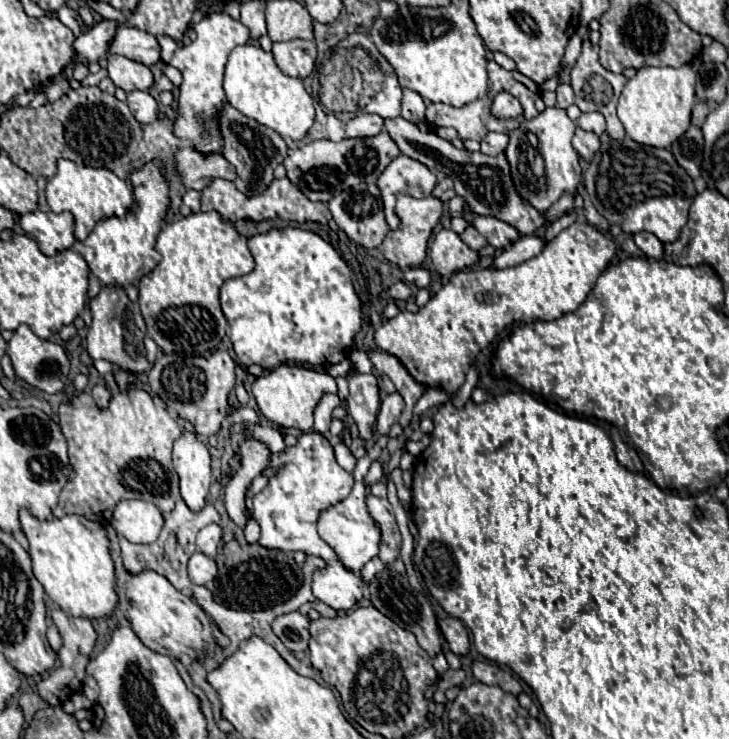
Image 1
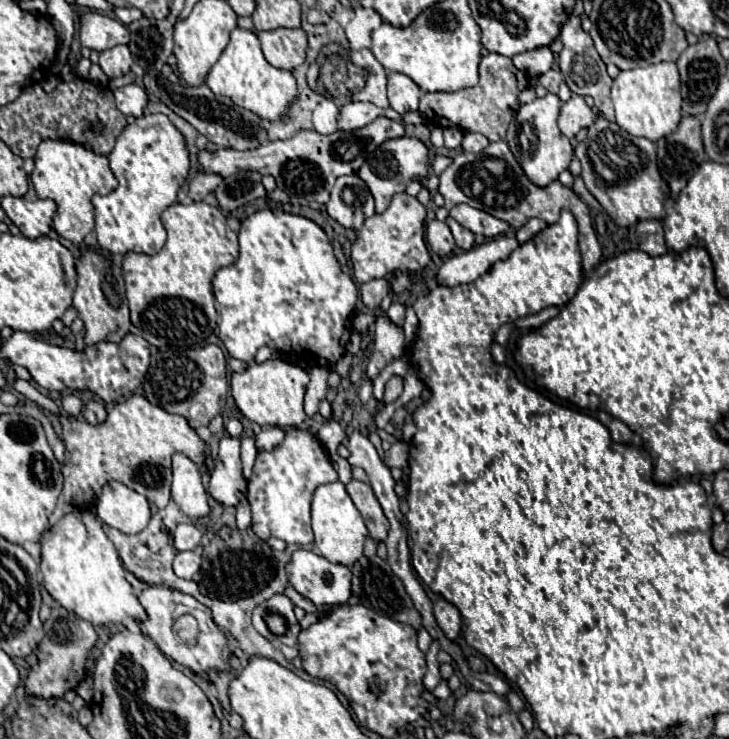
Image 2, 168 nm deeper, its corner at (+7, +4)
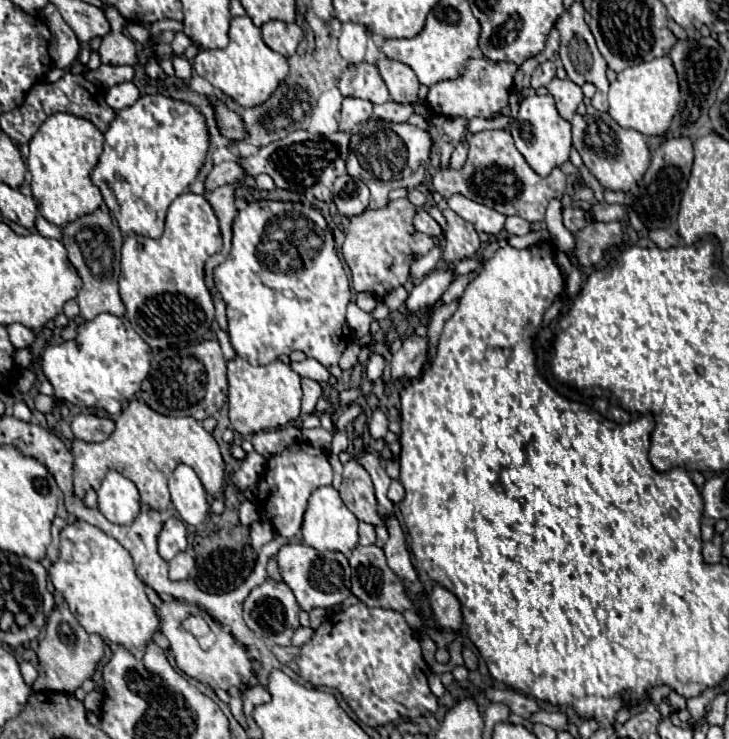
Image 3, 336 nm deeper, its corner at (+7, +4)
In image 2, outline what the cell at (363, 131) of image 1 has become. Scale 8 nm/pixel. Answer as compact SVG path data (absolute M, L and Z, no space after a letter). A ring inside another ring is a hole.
M349 102L345 106L341 106L341 114L339 114L339 130L357 130L363 128L367 124L371 124L371 120L375 120L375 116L391 116L393 120L401 122L401 115L387 108L377 108L371 102Z

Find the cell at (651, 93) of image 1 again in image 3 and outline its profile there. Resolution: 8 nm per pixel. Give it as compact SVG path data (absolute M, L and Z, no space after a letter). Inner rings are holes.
M669 56L655 58L617 74L609 88L609 114L621 128L637 130L645 136L663 136L671 126L671 120L679 104L679 84L677 74Z

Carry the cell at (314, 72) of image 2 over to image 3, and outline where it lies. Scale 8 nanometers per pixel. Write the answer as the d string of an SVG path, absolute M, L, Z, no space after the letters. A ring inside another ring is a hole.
M351 64L339 78L339 90L343 96L363 98L373 104L385 104L389 100L387 86L373 64Z

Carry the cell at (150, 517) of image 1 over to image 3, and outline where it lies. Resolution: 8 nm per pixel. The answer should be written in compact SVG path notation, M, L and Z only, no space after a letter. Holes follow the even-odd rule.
M111 470L101 482L99 512L113 524L133 524L135 516L141 512L141 496L135 484Z

